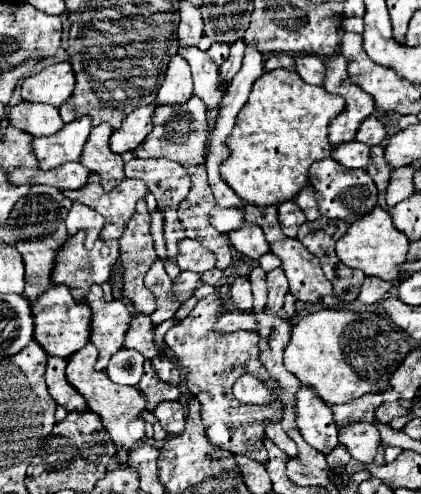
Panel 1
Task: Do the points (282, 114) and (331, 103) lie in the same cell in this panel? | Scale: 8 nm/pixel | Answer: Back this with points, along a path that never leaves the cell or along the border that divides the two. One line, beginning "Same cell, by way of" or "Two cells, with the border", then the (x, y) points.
Same cell, by way of (297, 105)

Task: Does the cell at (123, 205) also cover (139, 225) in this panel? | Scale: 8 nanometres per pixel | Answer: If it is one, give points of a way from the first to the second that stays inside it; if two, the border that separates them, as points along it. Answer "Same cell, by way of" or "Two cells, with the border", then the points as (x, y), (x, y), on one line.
Two cells, with the border (118, 239), (121, 239), (122, 231), (125, 229), (127, 222), (133, 217), (134, 211), (136, 210), (137, 202), (140, 202), (142, 199), (145, 199)

